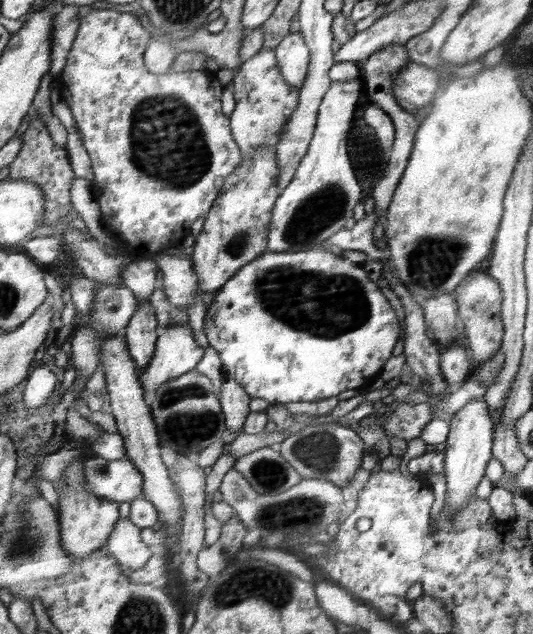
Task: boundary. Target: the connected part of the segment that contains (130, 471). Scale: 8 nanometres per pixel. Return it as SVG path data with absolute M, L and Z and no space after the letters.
M95 454L89 456L86 466L87 490L100 499L110 499L120 504L144 496L144 473L127 455L118 460L106 460Z

